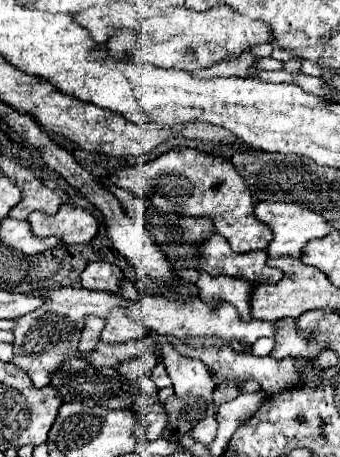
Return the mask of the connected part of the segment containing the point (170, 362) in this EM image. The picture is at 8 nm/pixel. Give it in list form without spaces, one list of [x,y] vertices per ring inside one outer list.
[[[165,342],[161,344],[161,362],[173,380],[175,396],[179,398],[201,396],[205,400],[211,398],[215,382],[211,378],[211,372],[201,360],[183,356],[175,350],[171,342]]]

